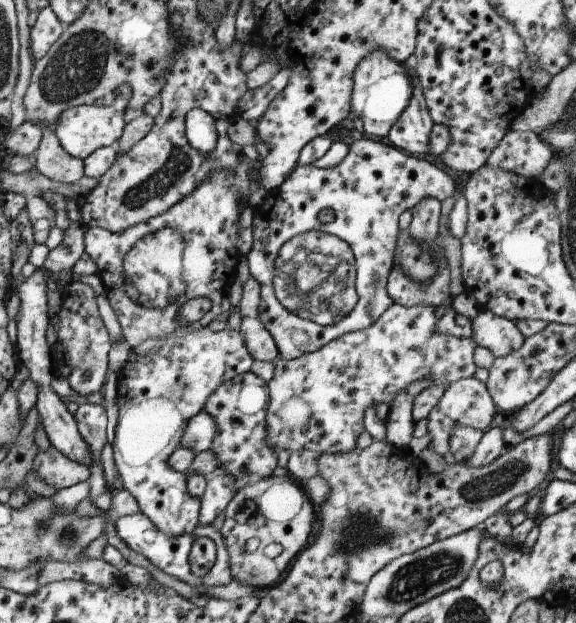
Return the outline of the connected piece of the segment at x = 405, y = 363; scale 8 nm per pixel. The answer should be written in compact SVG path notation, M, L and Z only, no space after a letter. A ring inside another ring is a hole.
M450 301L439 307L414 305L403 307L391 304L369 327L332 339L317 351L300 355L292 360L276 359L273 375L266 382L267 411L265 411L265 443L273 451L309 450L315 453L347 453L356 447L356 436L364 430L363 413L375 404L390 405L399 391L409 383L429 379L432 384L450 384L460 379L470 378L476 366L473 352L476 345L471 338L452 335L437 335L435 323L439 321L443 309L450 307Z

